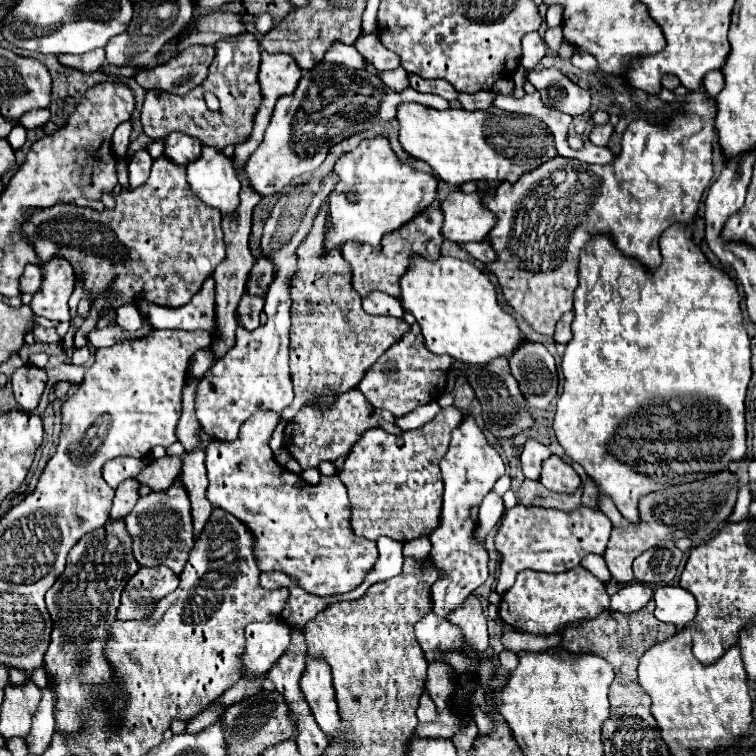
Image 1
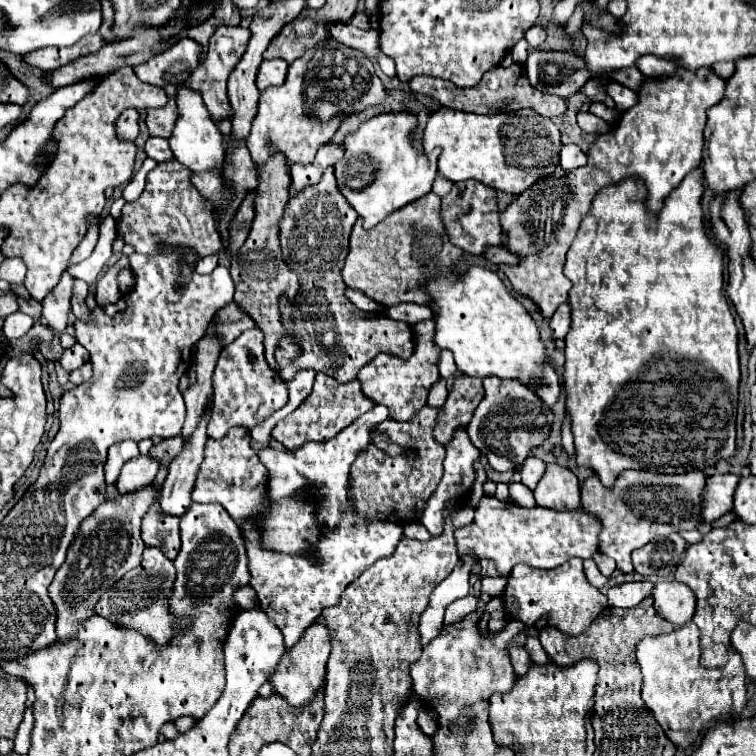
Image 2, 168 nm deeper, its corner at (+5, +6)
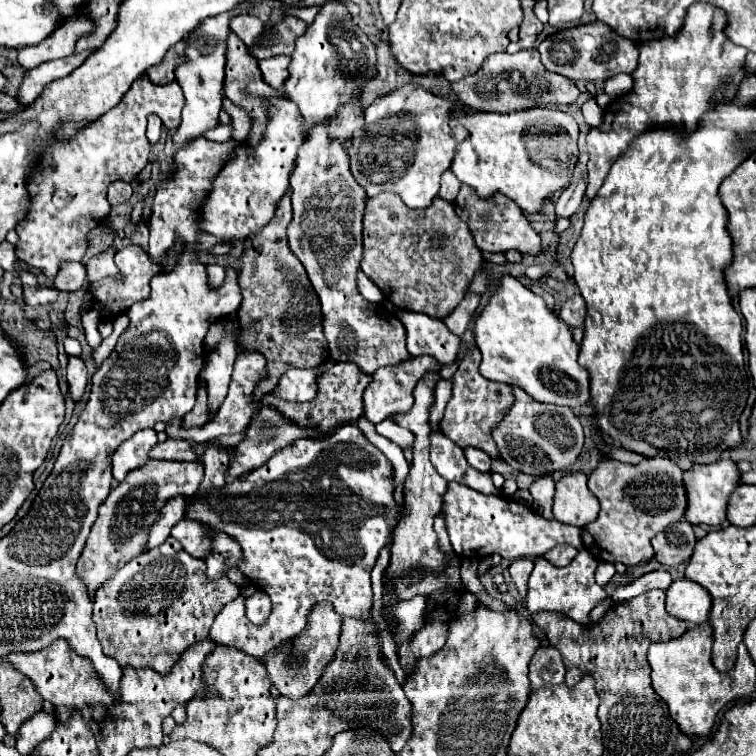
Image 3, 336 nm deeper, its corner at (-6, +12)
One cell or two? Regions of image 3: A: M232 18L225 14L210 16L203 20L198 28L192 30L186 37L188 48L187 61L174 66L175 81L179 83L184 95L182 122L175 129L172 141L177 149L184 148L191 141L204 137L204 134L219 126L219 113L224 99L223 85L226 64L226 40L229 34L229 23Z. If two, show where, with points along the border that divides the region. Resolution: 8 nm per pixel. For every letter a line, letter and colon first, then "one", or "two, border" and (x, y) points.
A: one

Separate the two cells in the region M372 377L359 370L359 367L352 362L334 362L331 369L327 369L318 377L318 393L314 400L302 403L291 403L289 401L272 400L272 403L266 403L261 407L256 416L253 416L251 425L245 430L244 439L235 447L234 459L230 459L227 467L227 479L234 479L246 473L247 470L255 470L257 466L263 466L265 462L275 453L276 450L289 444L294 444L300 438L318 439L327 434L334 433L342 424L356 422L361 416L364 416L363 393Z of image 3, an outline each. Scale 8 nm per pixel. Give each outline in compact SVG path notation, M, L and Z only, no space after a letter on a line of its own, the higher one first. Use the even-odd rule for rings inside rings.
M334 362L331 369L327 369L318 377L318 393L314 400L302 403L272 400L277 412L284 416L289 423L304 429L318 429L324 434L334 433L342 424L356 422L364 416L363 393L372 377L359 370L352 362Z
M266 403L261 407L261 411L253 416L251 425L245 430L244 434L245 438L235 447L234 459L230 459L227 467L226 477L229 480L240 477L247 470L255 470L257 466L263 466L276 450L294 444L300 438L318 439L326 435L318 432L318 429L299 428L298 425L289 423L289 420L286 420L277 412L272 403Z

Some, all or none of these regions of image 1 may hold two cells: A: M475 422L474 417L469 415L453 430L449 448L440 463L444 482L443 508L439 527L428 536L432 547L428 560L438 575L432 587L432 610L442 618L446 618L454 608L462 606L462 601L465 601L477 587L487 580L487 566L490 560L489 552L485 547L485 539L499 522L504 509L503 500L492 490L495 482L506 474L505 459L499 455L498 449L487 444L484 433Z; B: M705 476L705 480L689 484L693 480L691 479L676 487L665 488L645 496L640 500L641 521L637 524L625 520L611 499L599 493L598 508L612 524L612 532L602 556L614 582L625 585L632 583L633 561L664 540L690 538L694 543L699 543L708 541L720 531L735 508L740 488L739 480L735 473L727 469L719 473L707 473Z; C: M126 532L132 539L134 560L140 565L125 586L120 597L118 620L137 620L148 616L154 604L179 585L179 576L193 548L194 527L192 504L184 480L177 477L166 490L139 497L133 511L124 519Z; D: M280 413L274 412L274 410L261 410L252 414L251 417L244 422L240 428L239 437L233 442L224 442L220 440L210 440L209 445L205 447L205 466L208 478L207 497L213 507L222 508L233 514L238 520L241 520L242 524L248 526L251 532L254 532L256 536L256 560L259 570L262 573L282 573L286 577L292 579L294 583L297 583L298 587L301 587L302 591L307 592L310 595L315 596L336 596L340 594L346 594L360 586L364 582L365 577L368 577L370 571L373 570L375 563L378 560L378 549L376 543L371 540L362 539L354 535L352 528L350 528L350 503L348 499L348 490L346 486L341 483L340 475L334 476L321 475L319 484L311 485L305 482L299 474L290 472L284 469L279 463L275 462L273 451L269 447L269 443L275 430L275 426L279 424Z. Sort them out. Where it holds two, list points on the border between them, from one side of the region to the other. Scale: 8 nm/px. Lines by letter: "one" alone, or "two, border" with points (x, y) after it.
A: two, border (492, 491), (482, 499), (478, 510), (476, 536), (484, 541)
B: one
C: two, border (140, 567), (164, 566), (177, 577)
D: one

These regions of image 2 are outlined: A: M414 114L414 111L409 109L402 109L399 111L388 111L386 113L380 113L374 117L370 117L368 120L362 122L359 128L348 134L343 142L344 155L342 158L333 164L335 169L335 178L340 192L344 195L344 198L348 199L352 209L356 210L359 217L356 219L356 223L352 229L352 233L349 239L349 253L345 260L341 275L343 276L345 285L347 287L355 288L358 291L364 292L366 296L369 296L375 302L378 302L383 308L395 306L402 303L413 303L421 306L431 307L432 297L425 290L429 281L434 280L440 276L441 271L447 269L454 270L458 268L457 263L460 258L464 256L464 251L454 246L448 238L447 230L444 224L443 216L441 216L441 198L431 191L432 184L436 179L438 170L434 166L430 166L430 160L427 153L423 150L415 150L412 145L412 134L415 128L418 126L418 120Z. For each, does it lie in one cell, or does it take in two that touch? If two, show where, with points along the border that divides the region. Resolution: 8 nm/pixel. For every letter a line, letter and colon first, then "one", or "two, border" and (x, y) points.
A: two, border (431, 191), (396, 209), (369, 229), (365, 229), (362, 226), (362, 219), (359, 217)

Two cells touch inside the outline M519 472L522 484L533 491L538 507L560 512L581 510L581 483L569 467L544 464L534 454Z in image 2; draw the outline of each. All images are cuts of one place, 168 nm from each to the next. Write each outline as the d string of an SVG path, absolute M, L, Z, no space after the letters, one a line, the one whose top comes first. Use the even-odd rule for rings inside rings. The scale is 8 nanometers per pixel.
M534 454L533 457L527 458L527 461L524 462L519 472L521 474L521 482L524 486L527 486L529 490L534 491L537 488L537 484L540 483L542 475L546 471L546 465L543 460L536 457Z
M547 464L533 494L536 505L543 509L560 512L581 510L581 483L569 467Z

